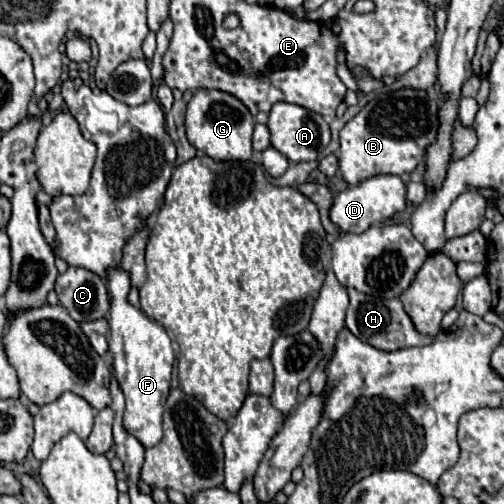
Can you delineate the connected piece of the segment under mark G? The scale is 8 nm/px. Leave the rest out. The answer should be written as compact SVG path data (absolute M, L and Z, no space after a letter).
M200 89L194 93L186 111L186 135L188 141L216 161L248 161L252 159L252 131L254 117L248 107L234 95L216 89Z

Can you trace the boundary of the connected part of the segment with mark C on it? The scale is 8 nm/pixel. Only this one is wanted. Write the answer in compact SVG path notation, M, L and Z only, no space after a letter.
M68 267L66 273L58 275L56 293L60 305L78 323L94 321L108 313L108 289L98 275L86 269Z

